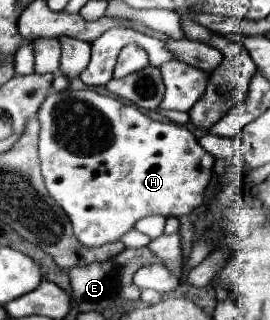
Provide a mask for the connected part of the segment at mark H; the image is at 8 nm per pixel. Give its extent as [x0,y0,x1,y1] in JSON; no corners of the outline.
[37,88,215,248]

